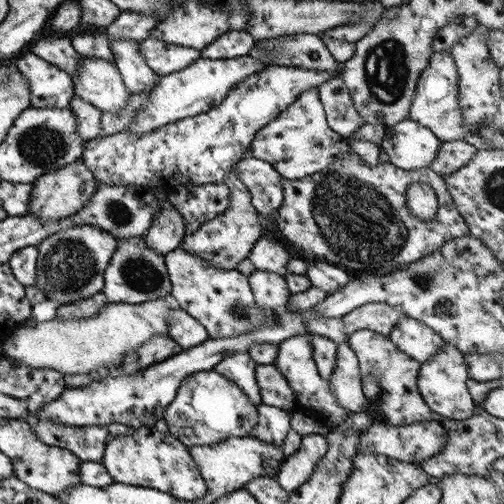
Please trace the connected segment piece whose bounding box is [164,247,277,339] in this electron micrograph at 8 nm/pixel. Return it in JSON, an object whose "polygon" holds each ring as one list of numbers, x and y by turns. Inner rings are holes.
{"polygon":[[179,247,164,256,164,265,170,280,169,296,178,303,178,308,184,310,189,316,192,316,201,326,207,328,209,339,231,338,239,336,252,328,258,328,266,318,275,317,277,321,277,312,273,314,264,313,253,304,252,292,248,285,247,277,235,270,219,270,208,265,206,260,196,258,191,253,183,252]]}

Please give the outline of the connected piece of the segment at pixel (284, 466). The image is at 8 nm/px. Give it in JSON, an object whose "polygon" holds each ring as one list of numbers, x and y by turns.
{"polygon":[[315,433,301,435,297,450,279,463,278,471,275,474,278,485,288,493,299,488,299,485,308,480,313,467,326,453,326,450,326,438,322,435]]}

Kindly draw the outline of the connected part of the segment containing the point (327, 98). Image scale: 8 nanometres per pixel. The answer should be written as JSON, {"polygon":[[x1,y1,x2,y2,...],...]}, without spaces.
{"polygon":[[339,76,331,77,317,88,328,128,343,138,349,138,364,122,355,111,347,87]]}

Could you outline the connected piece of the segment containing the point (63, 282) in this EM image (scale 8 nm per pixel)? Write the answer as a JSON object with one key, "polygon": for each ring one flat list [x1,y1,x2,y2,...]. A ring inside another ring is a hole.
{"polygon":[[75,225,59,230,37,244,35,286,42,290,47,300,67,305,99,293,102,289,103,271,115,252,117,239,106,230,91,225]]}

